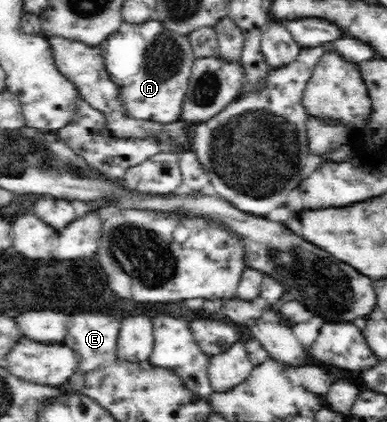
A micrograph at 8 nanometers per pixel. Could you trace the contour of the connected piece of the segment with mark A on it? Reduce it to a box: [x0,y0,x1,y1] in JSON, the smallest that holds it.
[102,17,196,122]

